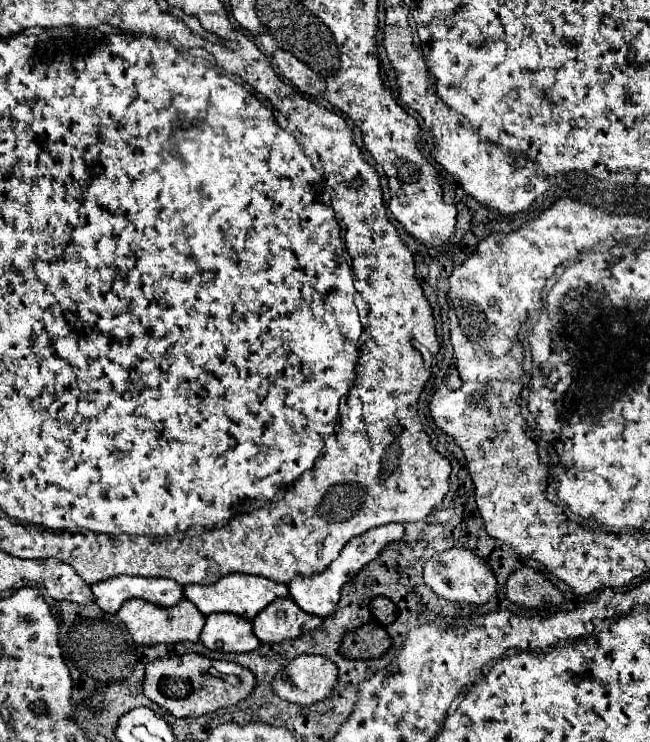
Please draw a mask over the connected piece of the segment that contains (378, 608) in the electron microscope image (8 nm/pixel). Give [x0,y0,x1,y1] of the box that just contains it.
[372,596,396,626]

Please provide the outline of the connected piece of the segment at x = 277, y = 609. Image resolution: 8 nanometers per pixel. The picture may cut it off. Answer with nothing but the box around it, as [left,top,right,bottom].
[254,598,322,644]

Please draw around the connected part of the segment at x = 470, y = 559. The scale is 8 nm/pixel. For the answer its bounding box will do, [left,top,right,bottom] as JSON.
[424,548,496,604]

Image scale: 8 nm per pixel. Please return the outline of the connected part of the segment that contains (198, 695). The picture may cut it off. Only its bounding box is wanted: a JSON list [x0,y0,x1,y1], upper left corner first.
[144,654,256,718]

